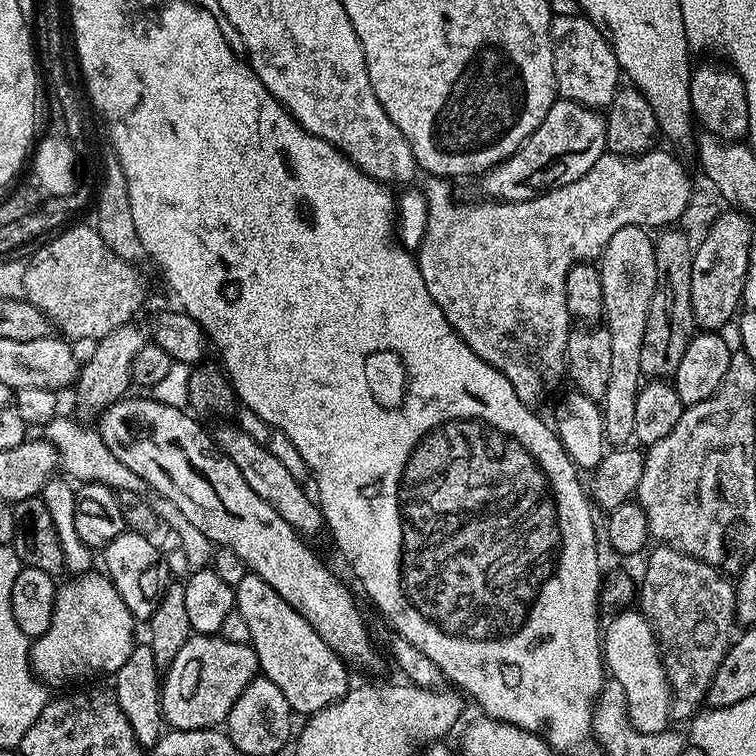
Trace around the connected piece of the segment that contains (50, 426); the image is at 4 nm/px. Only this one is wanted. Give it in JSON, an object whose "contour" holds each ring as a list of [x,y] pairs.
{"contour":[[[64,414],[57,415],[45,425],[29,425],[26,430],[29,439],[45,439],[55,446],[60,456],[61,469],[77,483],[96,483],[106,485],[116,492],[145,495],[148,487],[144,479],[138,478],[128,466],[123,466],[100,440],[99,433],[88,432]]]}

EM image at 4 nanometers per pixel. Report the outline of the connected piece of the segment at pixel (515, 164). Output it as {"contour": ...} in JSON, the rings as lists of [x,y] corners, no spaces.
{"contour":[[[558,98],[550,106],[546,118],[542,118],[542,126],[538,126],[534,130],[534,134],[530,134],[530,138],[526,138],[526,142],[518,151],[510,158],[503,160],[502,163],[495,164],[489,172],[483,173],[479,177],[478,183],[480,183],[481,190],[484,191],[483,195],[489,200],[529,200],[540,196],[543,192],[549,192],[551,188],[566,186],[570,182],[582,178],[582,174],[586,174],[586,170],[590,170],[590,166],[594,166],[594,162],[598,162],[598,158],[605,155],[606,128],[605,117],[597,109],[588,108],[573,100]]]}

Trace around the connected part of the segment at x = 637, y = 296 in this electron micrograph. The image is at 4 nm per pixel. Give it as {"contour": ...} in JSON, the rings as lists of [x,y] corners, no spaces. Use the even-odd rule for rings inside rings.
{"contour":[[[631,224],[622,230],[618,230],[618,234],[614,234],[614,238],[610,238],[610,242],[598,257],[602,294],[604,295],[604,316],[610,334],[611,351],[610,382],[606,386],[606,394],[602,401],[604,435],[611,443],[613,440],[613,445],[616,446],[627,445],[634,437],[634,402],[638,402],[638,394],[642,383],[640,370],[642,334],[646,334],[646,314],[650,314],[650,302],[654,298],[654,290],[656,289],[655,249],[653,237],[641,225]]]}

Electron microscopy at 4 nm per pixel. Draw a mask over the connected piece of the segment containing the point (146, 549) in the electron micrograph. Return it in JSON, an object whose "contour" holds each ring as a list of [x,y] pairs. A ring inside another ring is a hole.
{"contour":[[[125,530],[102,550],[103,571],[118,590],[118,594],[122,594],[122,602],[126,610],[130,610],[130,614],[140,622],[152,619],[154,610],[170,580],[167,570],[164,569],[164,560],[160,557],[159,550],[151,544],[152,542],[149,537]]]}

